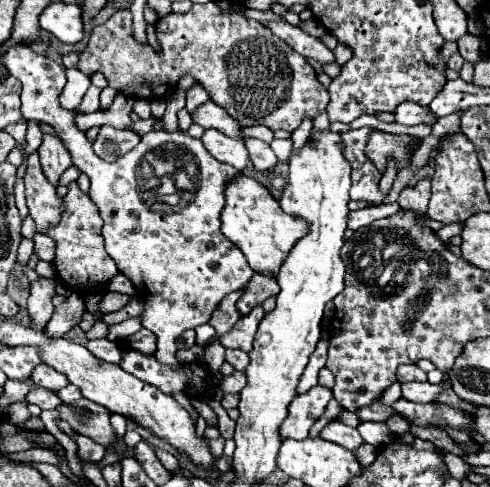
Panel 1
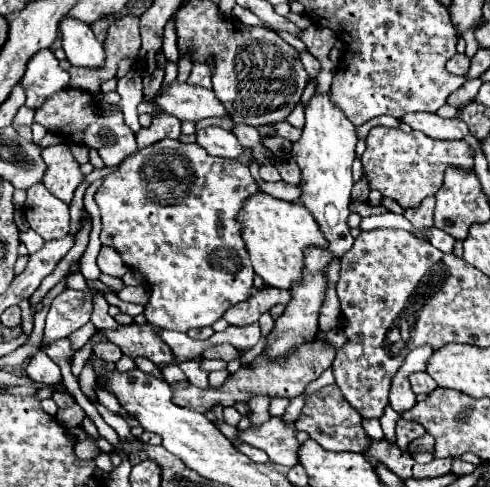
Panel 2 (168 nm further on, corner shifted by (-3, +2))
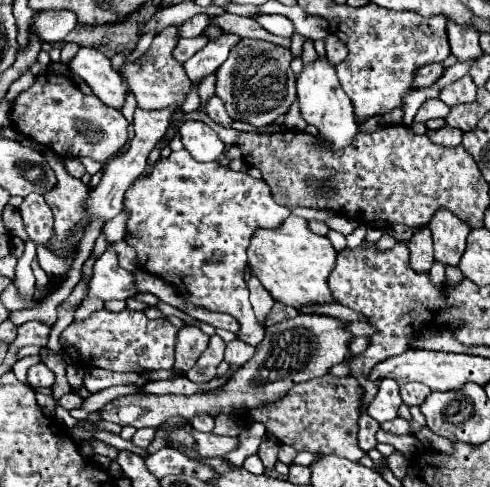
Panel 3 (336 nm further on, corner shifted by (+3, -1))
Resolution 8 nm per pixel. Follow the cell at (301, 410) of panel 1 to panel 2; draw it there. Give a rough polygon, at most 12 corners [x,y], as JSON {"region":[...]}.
{"region":[[271,418],[259,428],[237,430],[237,442],[261,448],[271,462],[299,462],[293,424]]}

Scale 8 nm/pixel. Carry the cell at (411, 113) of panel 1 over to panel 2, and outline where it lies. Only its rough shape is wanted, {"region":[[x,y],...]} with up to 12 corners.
{"region":[[431,112],[401,120],[437,140],[461,140],[469,128],[461,118],[445,120]]}

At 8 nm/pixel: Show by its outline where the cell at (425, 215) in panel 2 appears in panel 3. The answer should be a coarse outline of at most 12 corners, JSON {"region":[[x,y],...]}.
{"region":[[421,227],[407,241],[411,267],[429,271],[433,263],[433,237]]}

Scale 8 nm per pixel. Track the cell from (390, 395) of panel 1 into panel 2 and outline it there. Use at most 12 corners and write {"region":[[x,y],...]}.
{"region":[[388,405],[379,419],[384,438],[396,442],[399,414]]}

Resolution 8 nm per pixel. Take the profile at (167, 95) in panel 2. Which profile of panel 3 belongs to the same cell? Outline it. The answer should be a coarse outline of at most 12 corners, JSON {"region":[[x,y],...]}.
{"region":[[177,27],[121,65],[141,109],[183,107],[193,83],[171,57]]}

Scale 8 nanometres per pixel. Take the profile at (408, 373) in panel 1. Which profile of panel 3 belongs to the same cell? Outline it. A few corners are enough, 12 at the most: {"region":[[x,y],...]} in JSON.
{"region":[[421,383],[401,385],[405,405],[421,405],[431,389]]}

